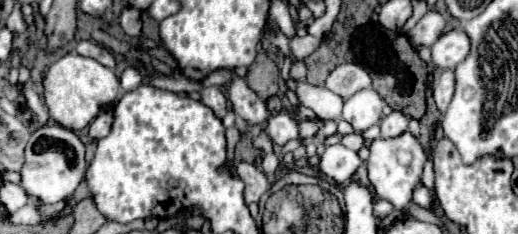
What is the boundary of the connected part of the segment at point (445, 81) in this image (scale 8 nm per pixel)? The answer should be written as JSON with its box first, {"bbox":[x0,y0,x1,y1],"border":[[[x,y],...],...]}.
{"bbox":[432,71,454,113],"border":[[[444,71],[438,79],[438,83],[434,83],[432,91],[434,91],[434,101],[436,101],[438,111],[444,113],[454,95],[454,71]]]}

